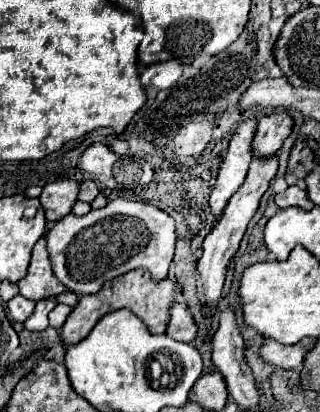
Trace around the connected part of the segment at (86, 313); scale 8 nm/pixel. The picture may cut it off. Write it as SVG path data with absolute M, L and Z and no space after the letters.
M136 268L128 274L122 274L114 280L110 280L108 284L102 286L102 290L98 294L88 294L82 296L80 302L72 308L66 324L62 326L62 342L64 344L76 344L82 338L86 338L90 334L90 330L94 328L94 324L108 312L120 310L120 308L128 308L132 310L146 326L152 334L164 334L166 332L166 324L168 324L168 312L170 306L176 300L176 290L178 290L178 282L164 278L164 280L154 280L150 276L148 270L144 268Z

